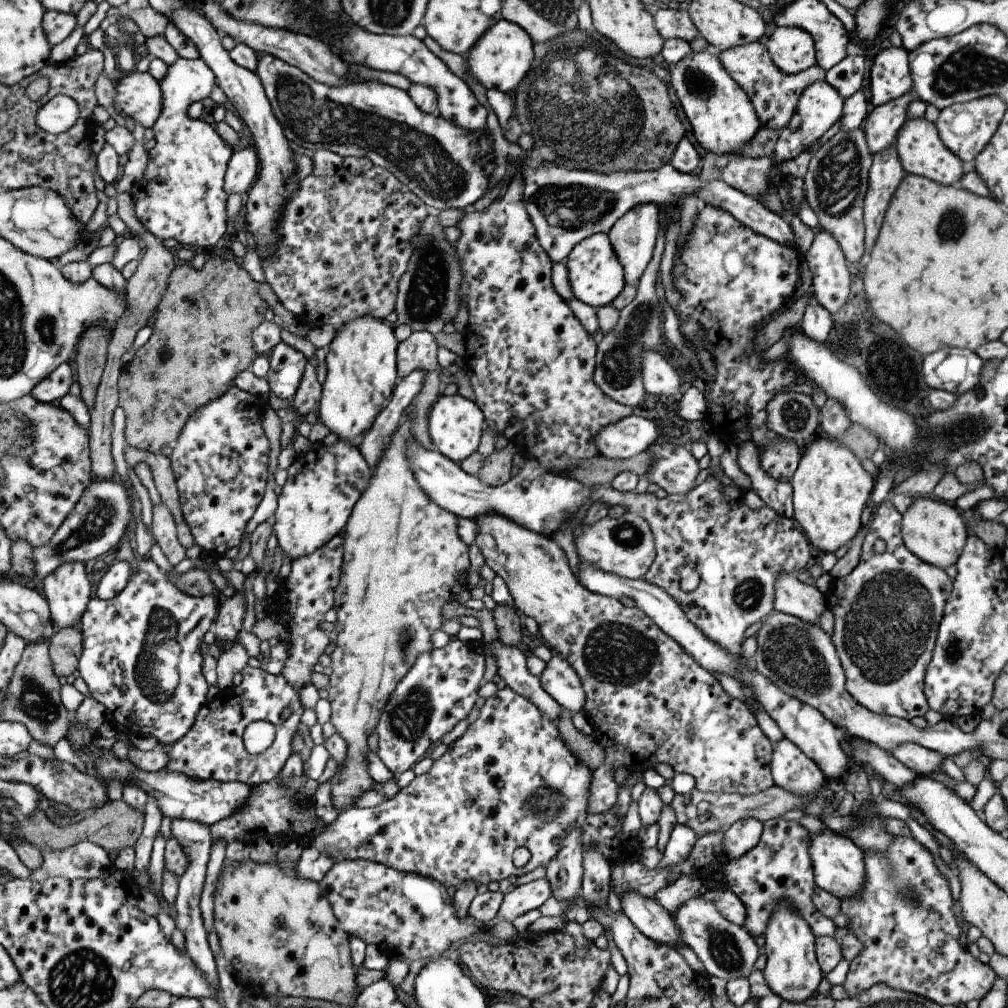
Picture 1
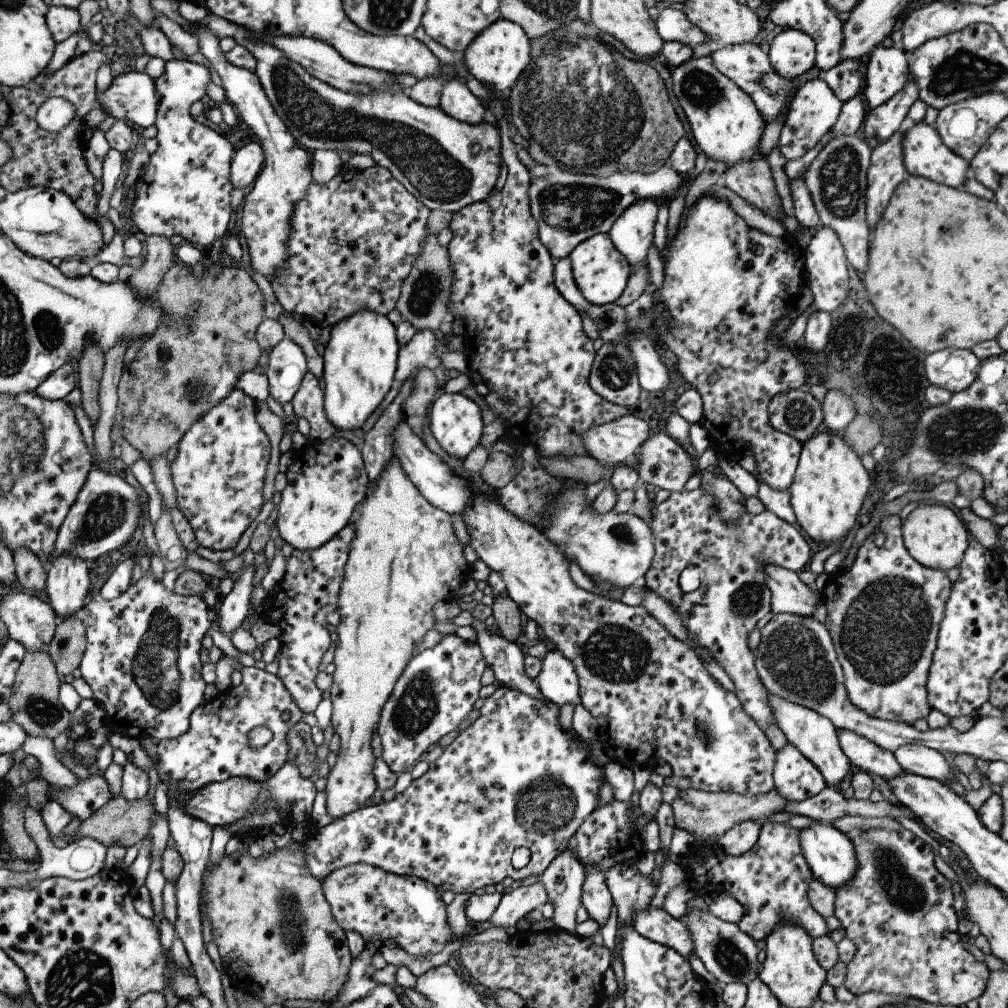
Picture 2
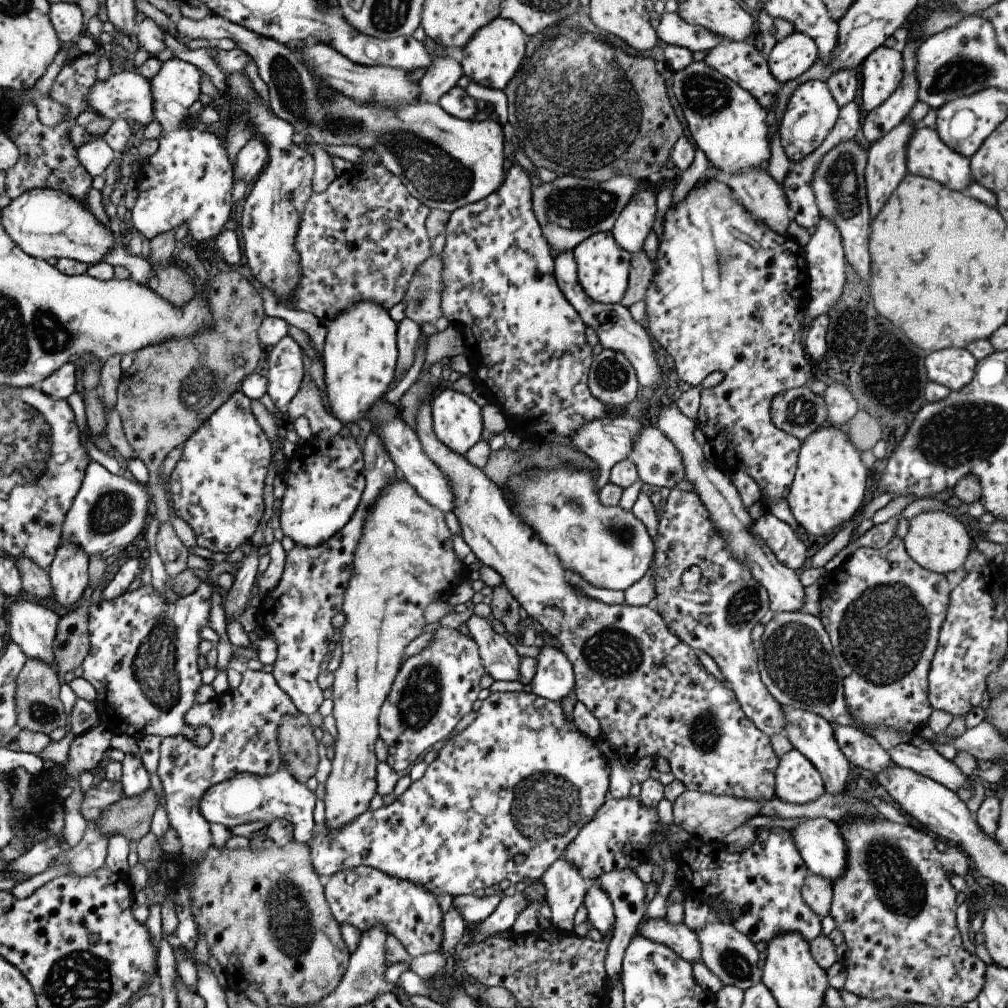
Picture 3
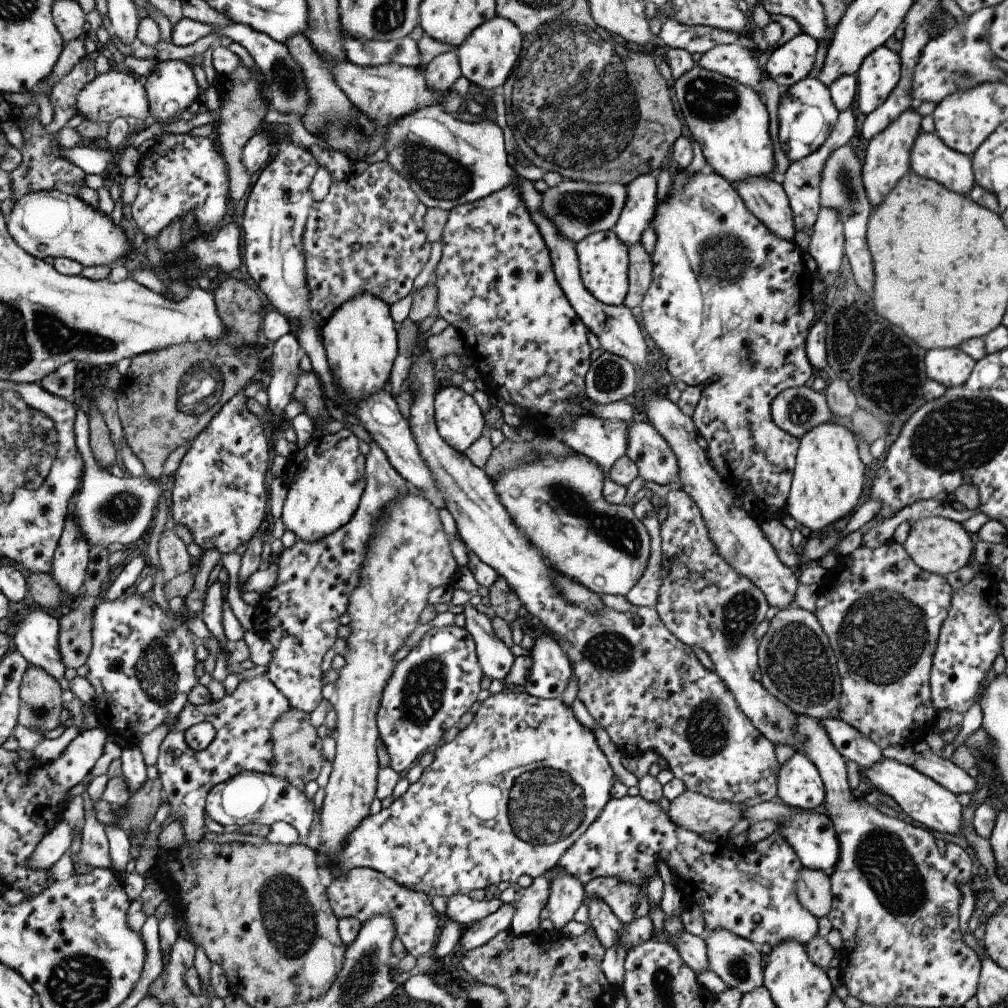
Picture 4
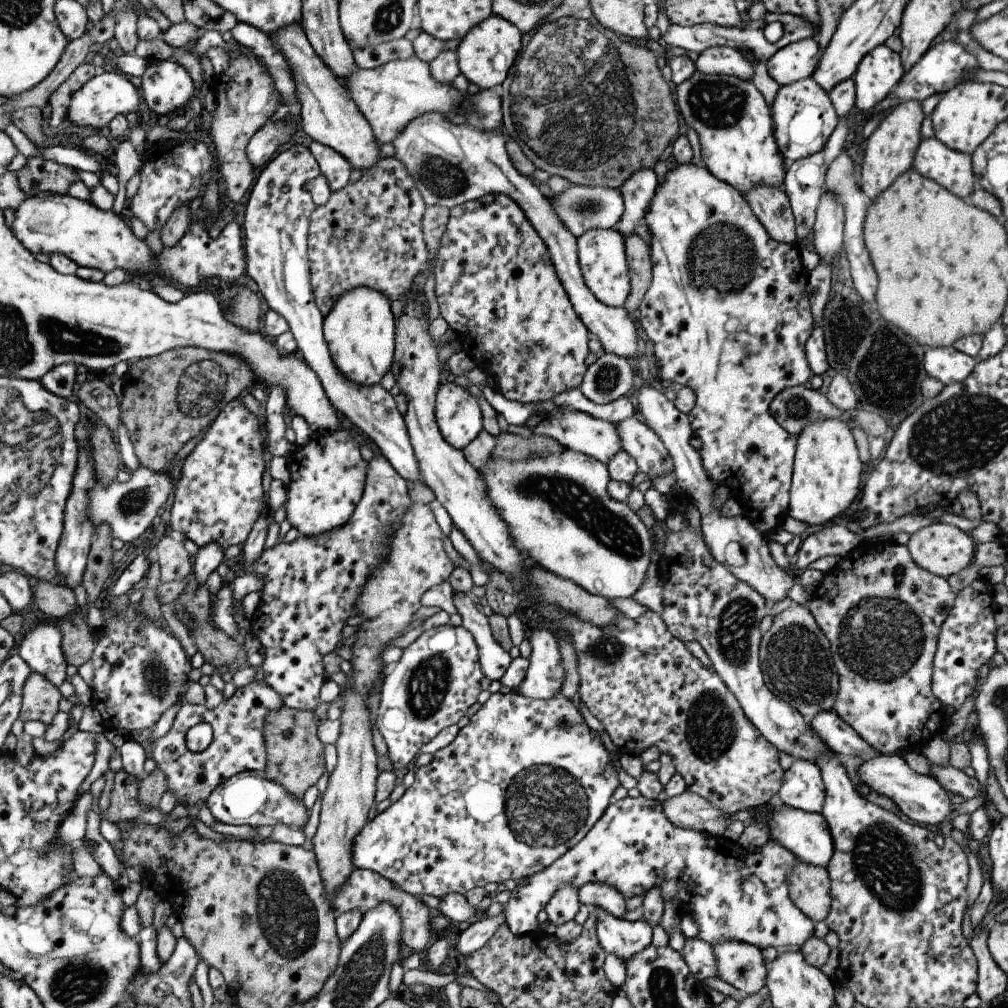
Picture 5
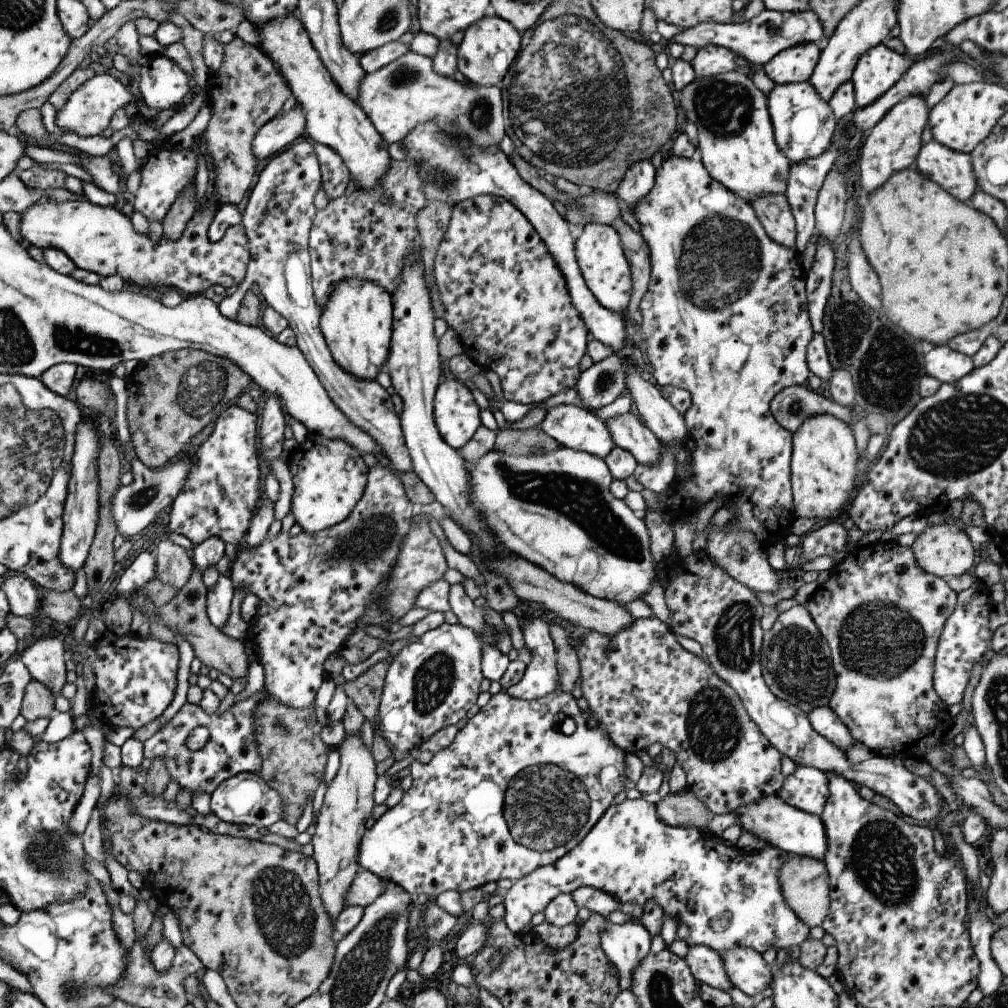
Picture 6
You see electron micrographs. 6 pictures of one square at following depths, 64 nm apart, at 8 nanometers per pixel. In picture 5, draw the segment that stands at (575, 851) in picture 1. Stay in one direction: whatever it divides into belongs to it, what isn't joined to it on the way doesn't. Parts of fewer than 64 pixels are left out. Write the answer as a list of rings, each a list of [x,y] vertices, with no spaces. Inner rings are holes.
[[[565,885],[561,886],[544,907],[547,912],[547,920],[550,923],[560,926],[569,920],[574,920],[574,916],[580,910],[581,902],[578,898],[577,888]]]

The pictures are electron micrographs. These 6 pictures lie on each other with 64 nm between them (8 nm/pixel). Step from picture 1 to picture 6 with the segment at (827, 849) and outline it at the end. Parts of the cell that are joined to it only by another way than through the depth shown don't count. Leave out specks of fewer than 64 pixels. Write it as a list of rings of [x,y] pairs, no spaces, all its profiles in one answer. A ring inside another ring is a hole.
[[[771,794],[756,802],[749,802],[735,810],[736,824],[741,830],[761,838],[768,846],[779,848],[791,855],[810,857],[823,862],[826,854],[826,829],[819,816],[811,815],[789,805],[779,794]]]

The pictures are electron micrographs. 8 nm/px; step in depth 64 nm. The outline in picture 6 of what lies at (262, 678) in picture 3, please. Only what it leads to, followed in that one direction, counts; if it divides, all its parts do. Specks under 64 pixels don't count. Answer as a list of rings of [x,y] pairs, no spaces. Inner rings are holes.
[[[262,690],[244,701],[234,702],[228,711],[220,715],[217,712],[206,714],[200,705],[186,701],[171,721],[143,742],[143,756],[151,760],[162,757],[171,778],[176,780],[179,788],[187,788],[192,794],[196,791],[212,794],[219,784],[234,775],[243,772],[257,773],[262,757],[257,751],[253,716],[258,703],[265,699],[266,695],[266,691]],[[198,727],[208,729],[209,739],[200,750],[193,751],[188,748],[187,740],[190,733]]]

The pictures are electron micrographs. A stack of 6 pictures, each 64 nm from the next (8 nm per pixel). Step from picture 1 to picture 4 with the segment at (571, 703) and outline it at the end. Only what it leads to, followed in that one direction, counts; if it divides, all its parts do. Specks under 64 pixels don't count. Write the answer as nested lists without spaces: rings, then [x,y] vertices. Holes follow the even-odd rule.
[[[541,635],[534,640],[530,651],[533,663],[521,689],[537,699],[560,697],[573,675],[569,656],[550,635]]]

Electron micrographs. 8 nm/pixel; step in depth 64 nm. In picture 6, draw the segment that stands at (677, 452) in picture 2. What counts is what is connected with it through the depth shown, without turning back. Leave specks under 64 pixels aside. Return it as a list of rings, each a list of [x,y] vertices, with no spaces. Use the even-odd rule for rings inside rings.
[[[632,412],[608,419],[605,425],[615,446],[633,454],[640,468],[658,460],[661,444],[657,436]]]

